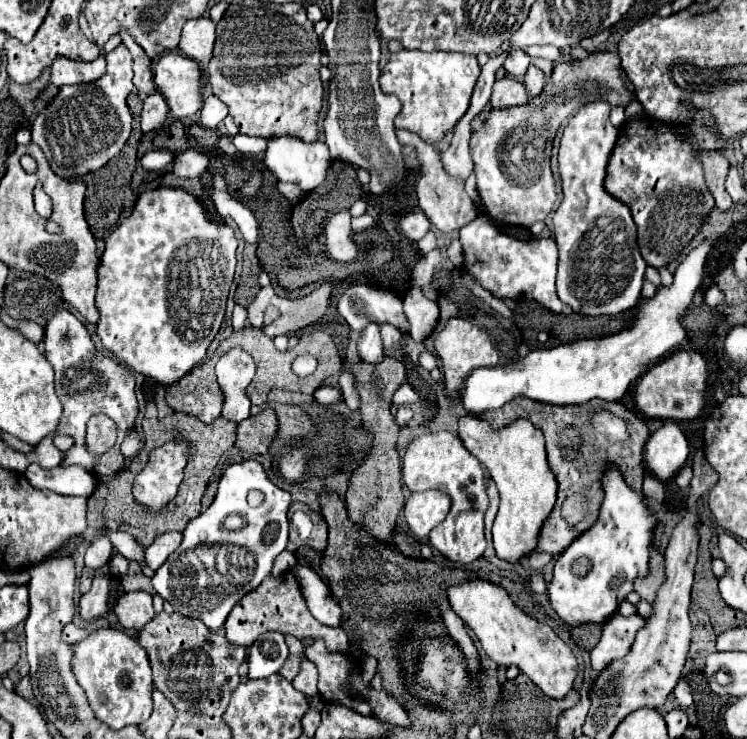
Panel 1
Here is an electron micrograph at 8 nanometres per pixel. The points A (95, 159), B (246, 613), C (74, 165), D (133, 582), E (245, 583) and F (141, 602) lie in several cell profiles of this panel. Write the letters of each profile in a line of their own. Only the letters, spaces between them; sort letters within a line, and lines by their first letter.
A C
B
D
E
F

